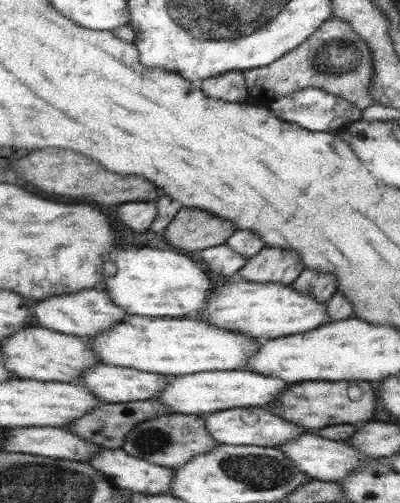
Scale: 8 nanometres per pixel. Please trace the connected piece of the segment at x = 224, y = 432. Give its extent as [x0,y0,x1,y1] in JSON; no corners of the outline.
[204,407,313,447]

